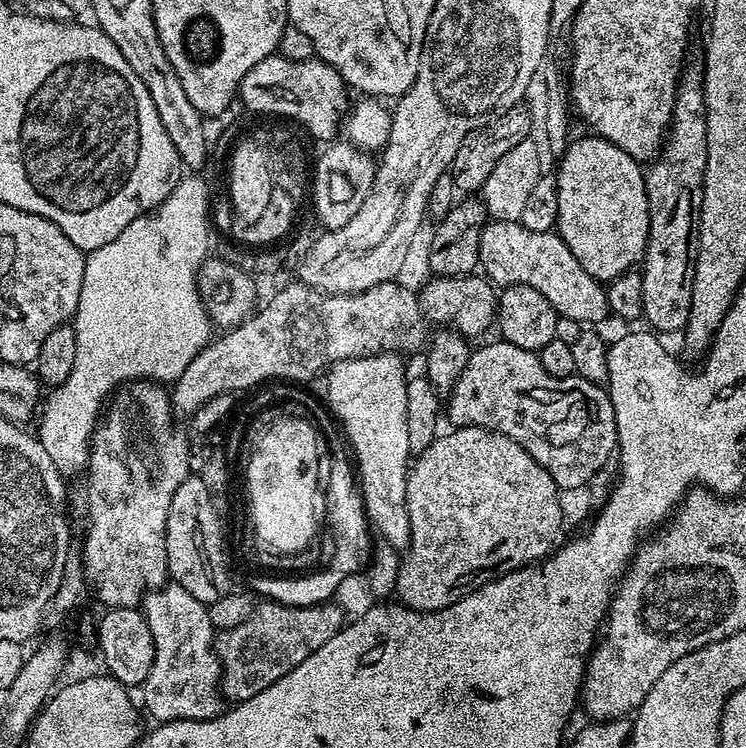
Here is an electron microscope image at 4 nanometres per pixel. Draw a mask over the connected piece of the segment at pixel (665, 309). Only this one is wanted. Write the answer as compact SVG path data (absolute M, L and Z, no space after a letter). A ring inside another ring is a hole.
M699 63L691 64L680 73L672 123L659 156L651 161L644 177L650 230L640 272L643 319L649 320L657 333L679 333L688 325L694 294L694 266L700 245L700 211L706 174L706 106L703 67Z

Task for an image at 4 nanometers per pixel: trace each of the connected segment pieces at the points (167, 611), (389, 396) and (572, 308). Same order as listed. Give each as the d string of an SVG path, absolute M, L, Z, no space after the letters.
M168 582L145 595L142 611L154 636L154 666L150 666L150 674L142 685L143 711L162 724L171 720L212 720L220 715L220 659L216 656L214 629L205 604L182 590L182 586Z
M378 352L374 356L355 356L349 360L339 360L327 369L327 407L338 421L346 443L354 457L354 471L360 485L360 497L364 499L364 513L375 535L390 546L407 549L410 538L410 514L406 510L406 482L410 457L410 434L406 434L406 386L409 377L404 376L404 364L394 352Z
M492 220L484 225L480 232L480 263L483 275L487 277L493 285L507 286L510 284L521 284L530 286L554 306L557 317L573 320L576 326L596 326L599 320L609 319L608 294L605 285L601 281L594 279L570 254L570 246L555 231L539 232L536 228L527 228L520 220Z

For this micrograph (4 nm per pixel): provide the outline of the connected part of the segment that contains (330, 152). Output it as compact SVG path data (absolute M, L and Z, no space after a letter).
M332 142L320 157L314 160L314 175L310 180L310 198L316 203L316 216L331 230L346 226L354 214L358 214L358 206L366 202L366 194L370 194L370 186L376 177L376 164L369 153L359 149L355 144Z

